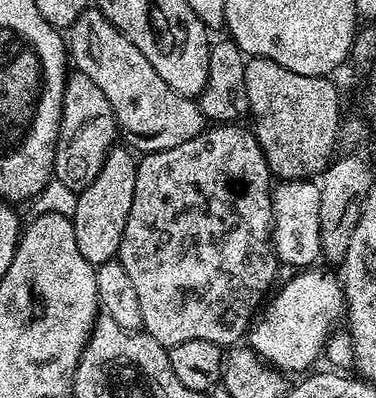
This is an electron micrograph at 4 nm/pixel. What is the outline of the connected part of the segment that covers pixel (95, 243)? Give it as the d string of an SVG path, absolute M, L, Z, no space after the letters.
M114 148L106 156L102 164L102 172L94 176L94 182L85 190L79 191L76 196L76 207L71 220L74 224L74 240L78 244L78 252L86 256L86 260L92 266L106 264L111 258L117 257L122 244L122 232L126 228L126 220L130 216L130 204L134 204L134 180L136 179L137 155L131 149Z

